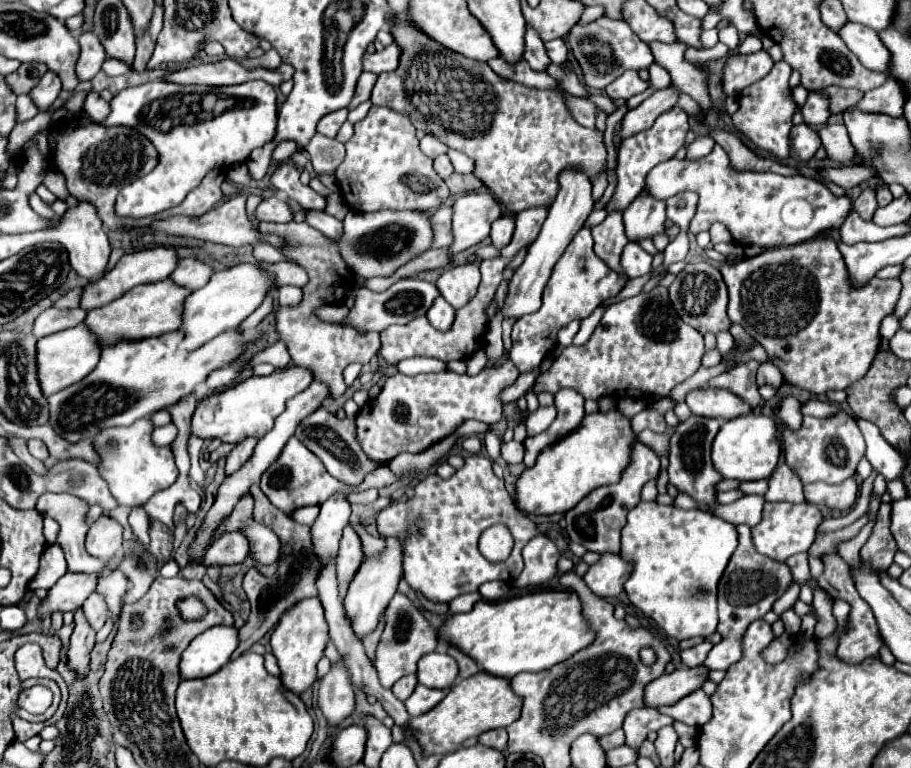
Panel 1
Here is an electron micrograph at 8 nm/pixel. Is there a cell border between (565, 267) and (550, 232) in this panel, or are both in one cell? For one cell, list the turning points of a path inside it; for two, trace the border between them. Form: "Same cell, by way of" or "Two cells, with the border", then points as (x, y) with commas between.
Two cells, with the border (516, 319), (536, 313), (541, 308), (542, 294), (551, 276), (552, 268), (561, 258), (567, 245), (573, 240), (578, 230), (584, 226)

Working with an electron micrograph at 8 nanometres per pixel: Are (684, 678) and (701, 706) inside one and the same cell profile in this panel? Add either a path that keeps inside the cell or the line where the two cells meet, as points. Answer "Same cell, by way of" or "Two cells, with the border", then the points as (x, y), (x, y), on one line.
Two cells, with the border (658, 708), (667, 708), (674, 705), (685, 695), (689, 695), (694, 690), (702, 688)

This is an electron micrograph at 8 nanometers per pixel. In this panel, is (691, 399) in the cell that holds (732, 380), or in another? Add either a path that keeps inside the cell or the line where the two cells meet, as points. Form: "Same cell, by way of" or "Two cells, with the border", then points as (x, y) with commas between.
Two cells, with the border (703, 387), (727, 389), (727, 391), (731, 391), (739, 399), (745, 401), (747, 405), (750, 405), (753, 411)

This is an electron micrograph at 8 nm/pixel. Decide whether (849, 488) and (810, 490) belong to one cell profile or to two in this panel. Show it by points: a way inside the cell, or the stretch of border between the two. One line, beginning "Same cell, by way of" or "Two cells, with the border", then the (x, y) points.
Same cell, by way of (829, 490)

